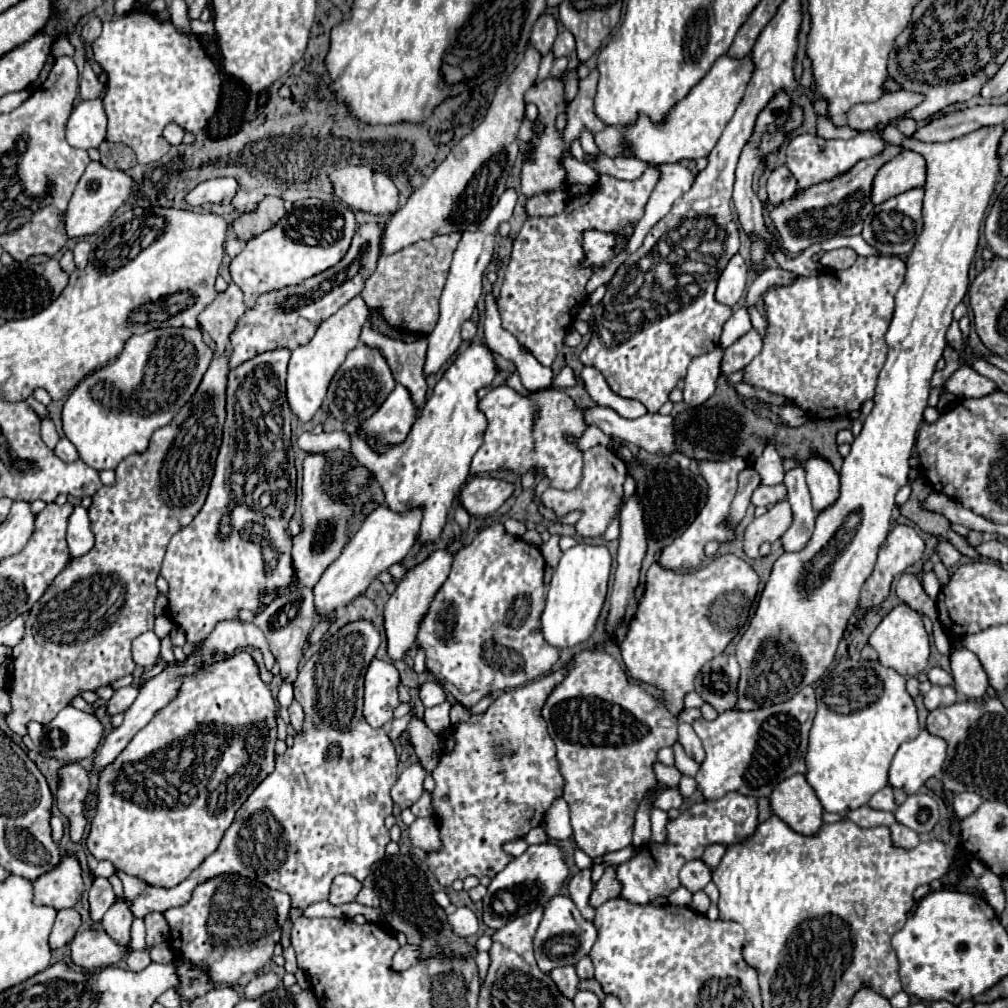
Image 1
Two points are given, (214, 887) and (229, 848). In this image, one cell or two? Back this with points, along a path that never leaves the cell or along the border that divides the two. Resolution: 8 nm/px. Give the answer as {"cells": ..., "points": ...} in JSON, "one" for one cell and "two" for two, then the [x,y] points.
{"cells":"two","points":[[190,901],[195,886],[198,886],[201,882],[206,882],[209,878],[218,877],[219,874],[240,874],[248,878]]}

